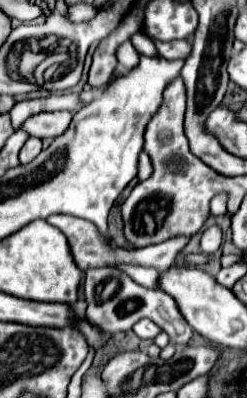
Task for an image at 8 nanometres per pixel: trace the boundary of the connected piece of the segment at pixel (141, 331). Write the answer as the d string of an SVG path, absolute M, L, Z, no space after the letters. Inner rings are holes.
M141 319L141 321L137 321L137 325L133 325L133 329L135 329L135 335L139 337L139 339L155 339L155 335L161 331L157 325L153 325L153 321L149 321L149 319Z

